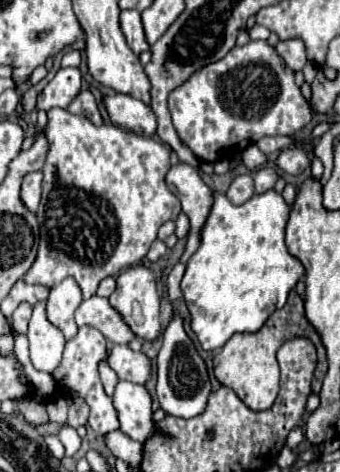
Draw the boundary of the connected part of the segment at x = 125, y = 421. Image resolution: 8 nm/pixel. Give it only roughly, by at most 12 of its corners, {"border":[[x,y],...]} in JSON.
{"border":[[119,381],[113,409],[121,431],[145,443],[155,431],[151,395]]}

